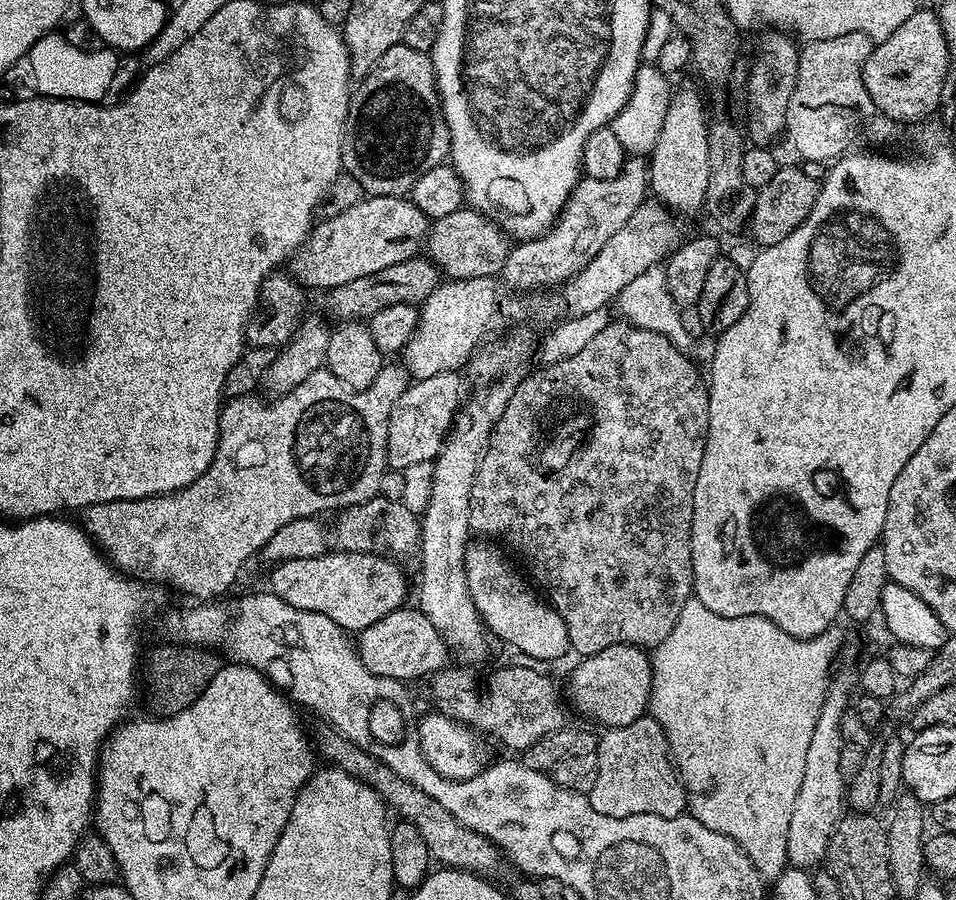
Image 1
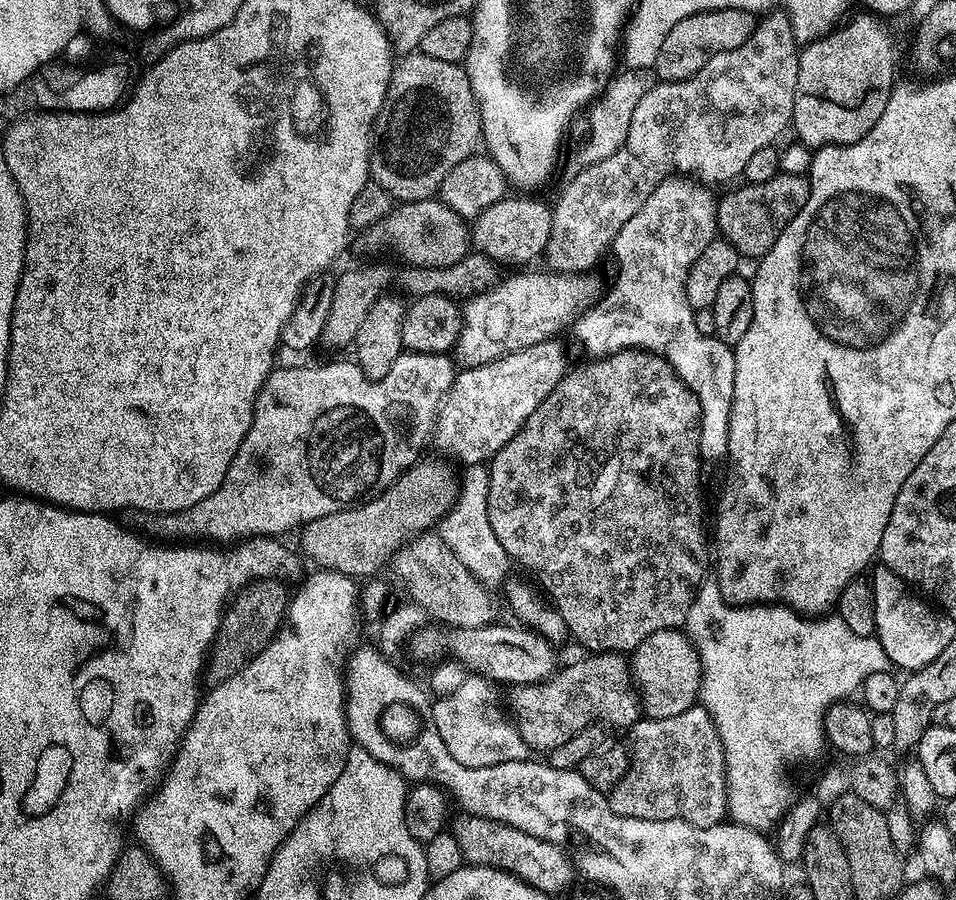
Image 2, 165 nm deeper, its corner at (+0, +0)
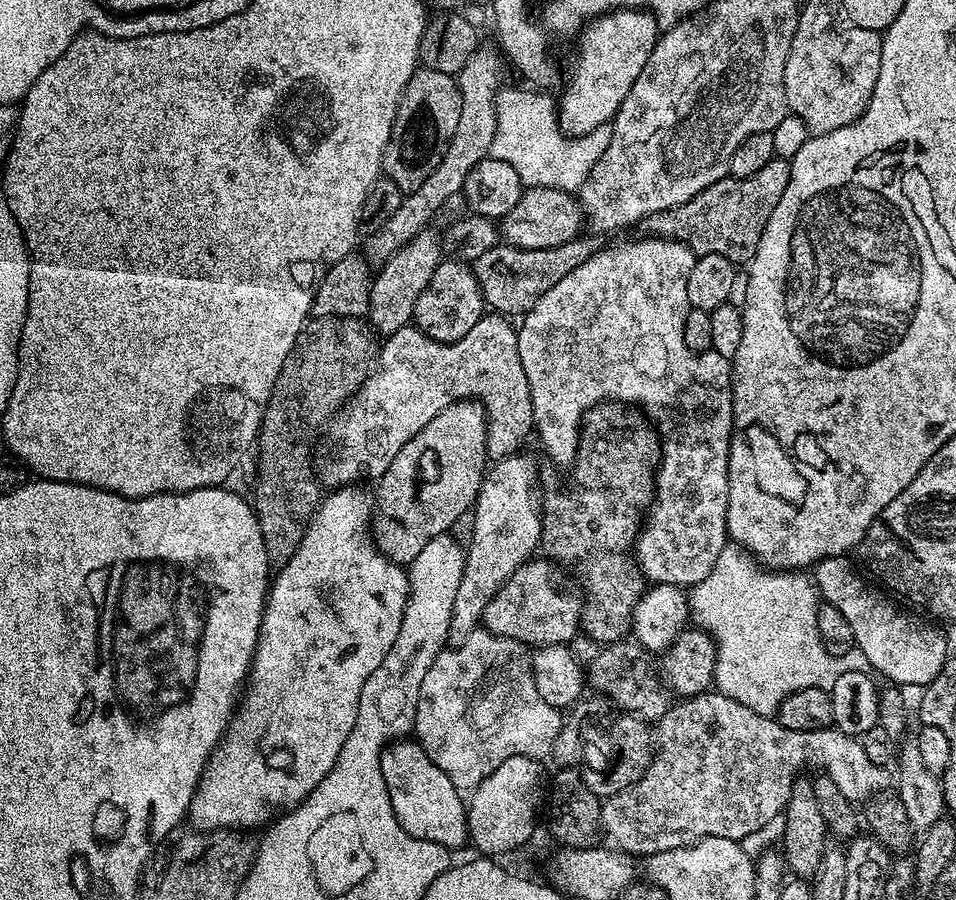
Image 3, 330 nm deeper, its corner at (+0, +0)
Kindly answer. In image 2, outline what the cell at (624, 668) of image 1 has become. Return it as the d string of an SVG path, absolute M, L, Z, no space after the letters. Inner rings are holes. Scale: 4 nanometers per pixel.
M667 628L650 634L639 644L630 656L633 681L642 697L642 712L649 720L674 718L682 710L690 710L697 703L700 694L700 656L696 647L680 628Z

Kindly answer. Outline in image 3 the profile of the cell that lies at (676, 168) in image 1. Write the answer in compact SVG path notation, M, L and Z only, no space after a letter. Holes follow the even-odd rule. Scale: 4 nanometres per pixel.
M639 238L640 240L628 240L625 244L612 244L601 247L598 254L594 254L586 262L582 262L582 266L578 266L578 270L570 270L570 274L566 274L566 278L562 278L562 282L558 282L558 286L553 286L551 290L546 290L546 294L542 294L542 298L538 298L538 302L531 308L529 312L519 321L516 337L518 338L518 358L522 358L522 370L526 370L526 382L530 382L530 398L532 399L532 419L534 421L535 435L540 435L540 440L544 443L544 448L548 451L548 456L556 464L571 465L576 459L576 447L580 445L580 430L584 423L584 415L591 410L595 404L603 404L605 402L623 402L628 406L641 406L645 404L648 408L660 408L656 412L656 416L660 420L664 420L664 425L659 425L658 435L660 437L660 463L656 469L656 479L654 481L654 499L650 505L651 508L728 508L728 451L730 450L730 442L732 441L732 366L729 357L718 354L717 352L691 352L686 350L686 342L682 342L682 325L686 322L686 314L688 313L688 299L686 298L686 278L690 278L690 270L694 270L694 262L697 255L691 252L682 242L677 240L657 240L655 238Z

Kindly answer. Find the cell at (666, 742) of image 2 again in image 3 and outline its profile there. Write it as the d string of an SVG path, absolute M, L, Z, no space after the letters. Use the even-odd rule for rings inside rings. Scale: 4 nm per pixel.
M718 690L701 692L676 703L669 707L667 714L655 721L654 751L644 777L634 786L607 797L601 803L603 835L609 836L619 851L644 858L661 851L662 844L652 840L655 836L676 836L679 832L685 832L688 838L713 836L747 841L747 836L766 827L788 807L788 796L798 776L796 768L802 767L804 760L816 768L824 764L824 768L820 768L823 775L828 776L850 801L867 802L887 789L884 787L888 784L889 769L874 766L874 762L866 758L859 739L840 732L835 726L821 728L818 732L791 732L771 715L750 710L742 706L742 702L734 702L734 698L723 696Z

